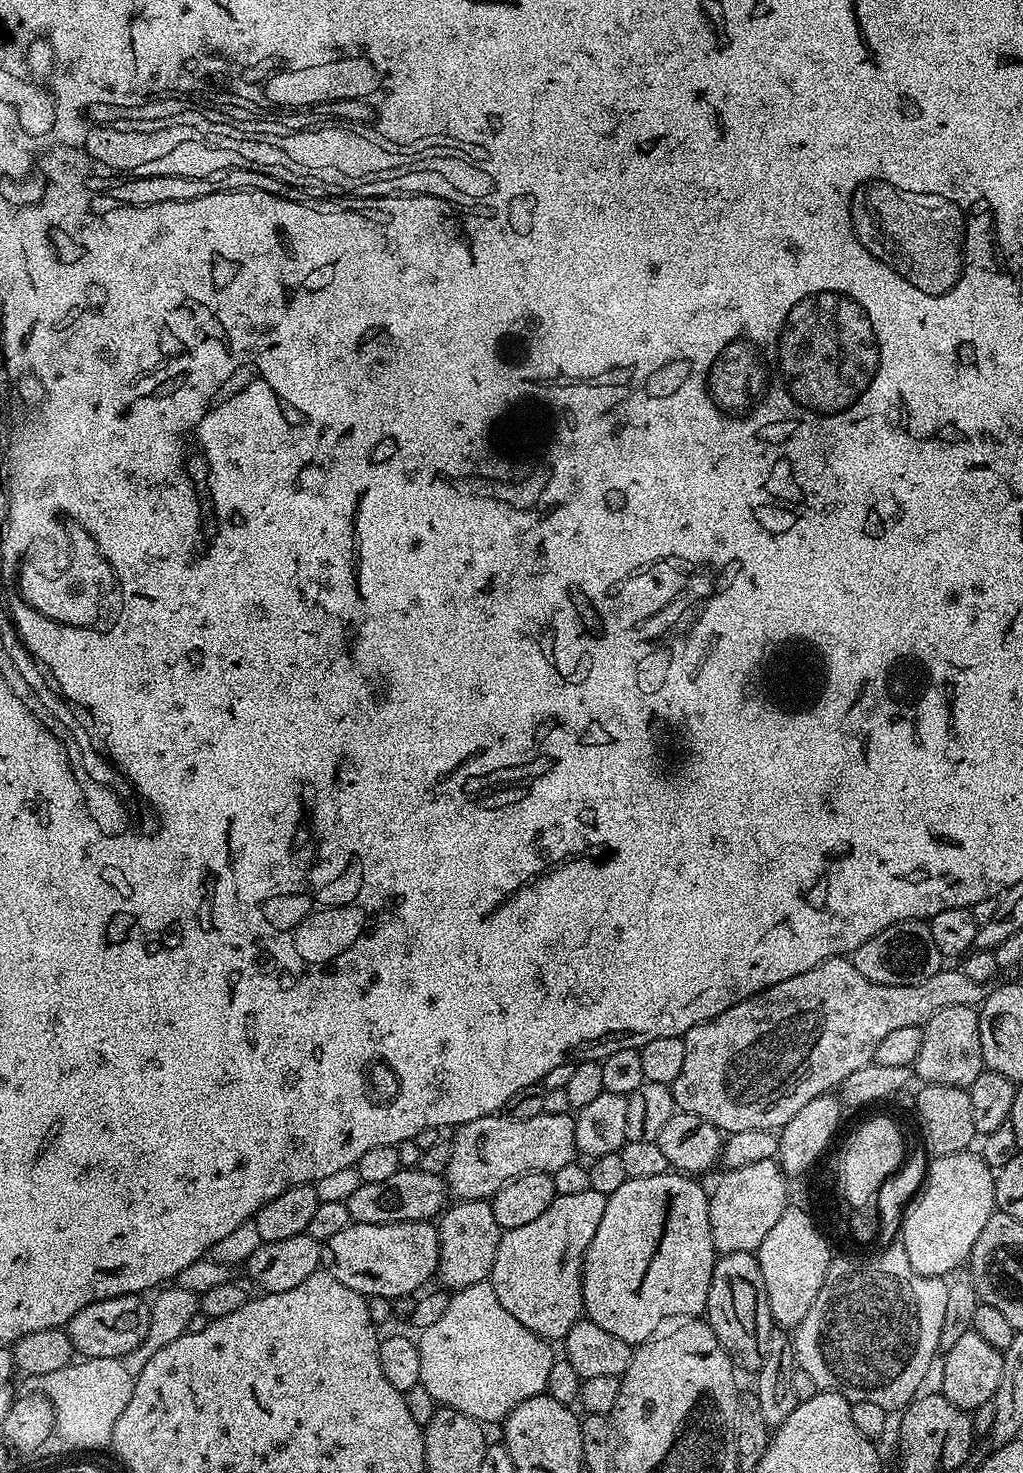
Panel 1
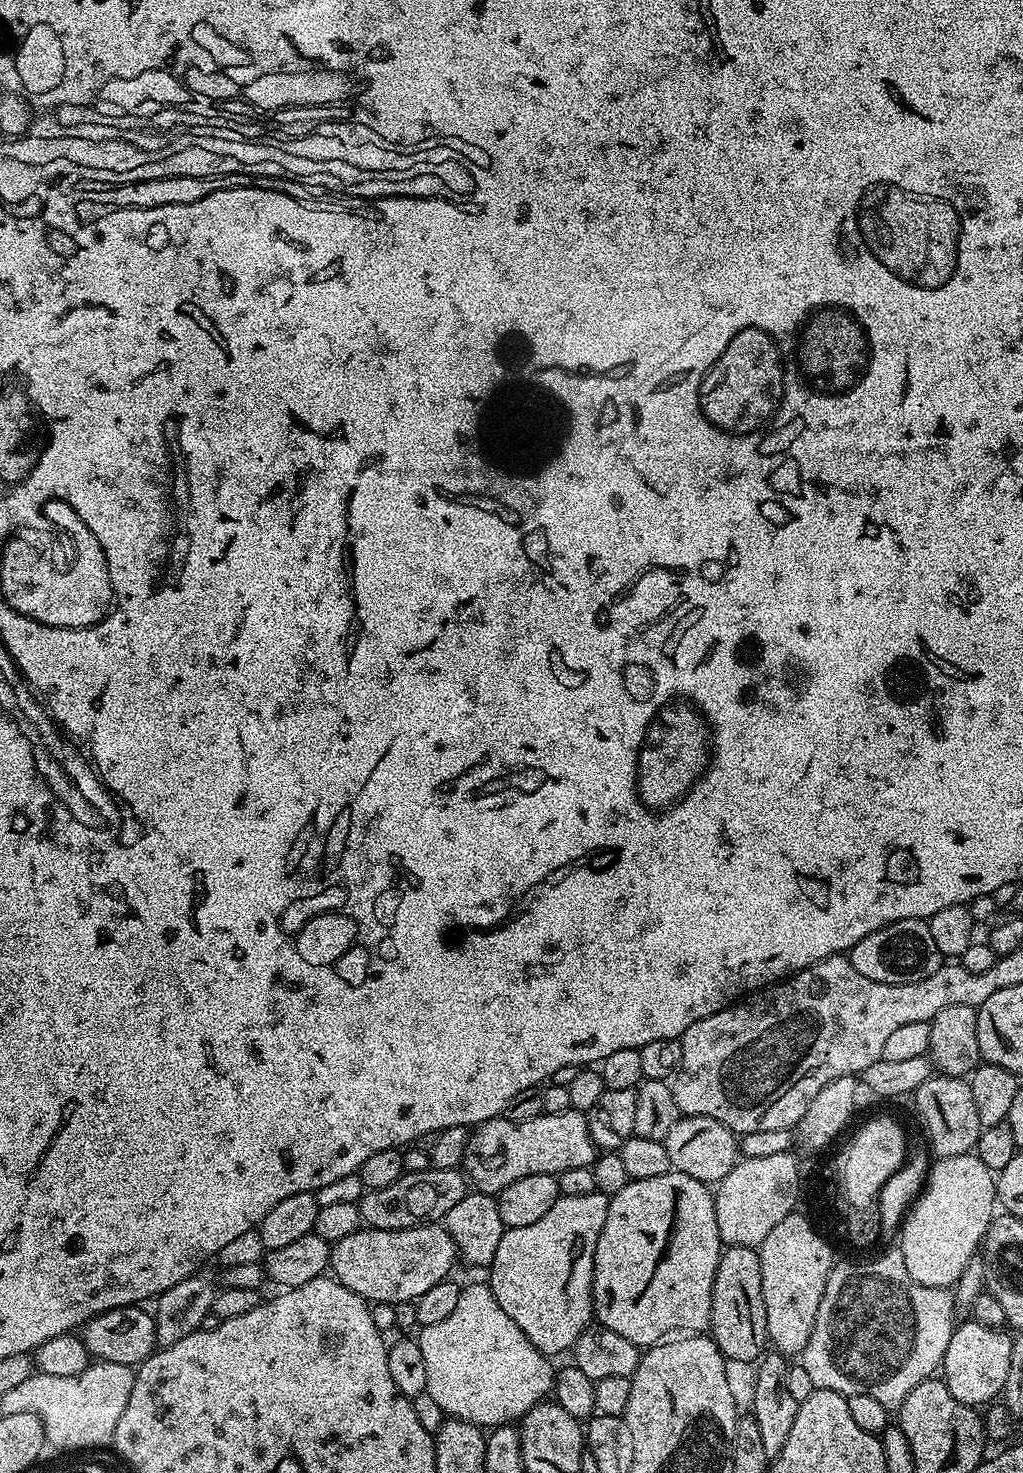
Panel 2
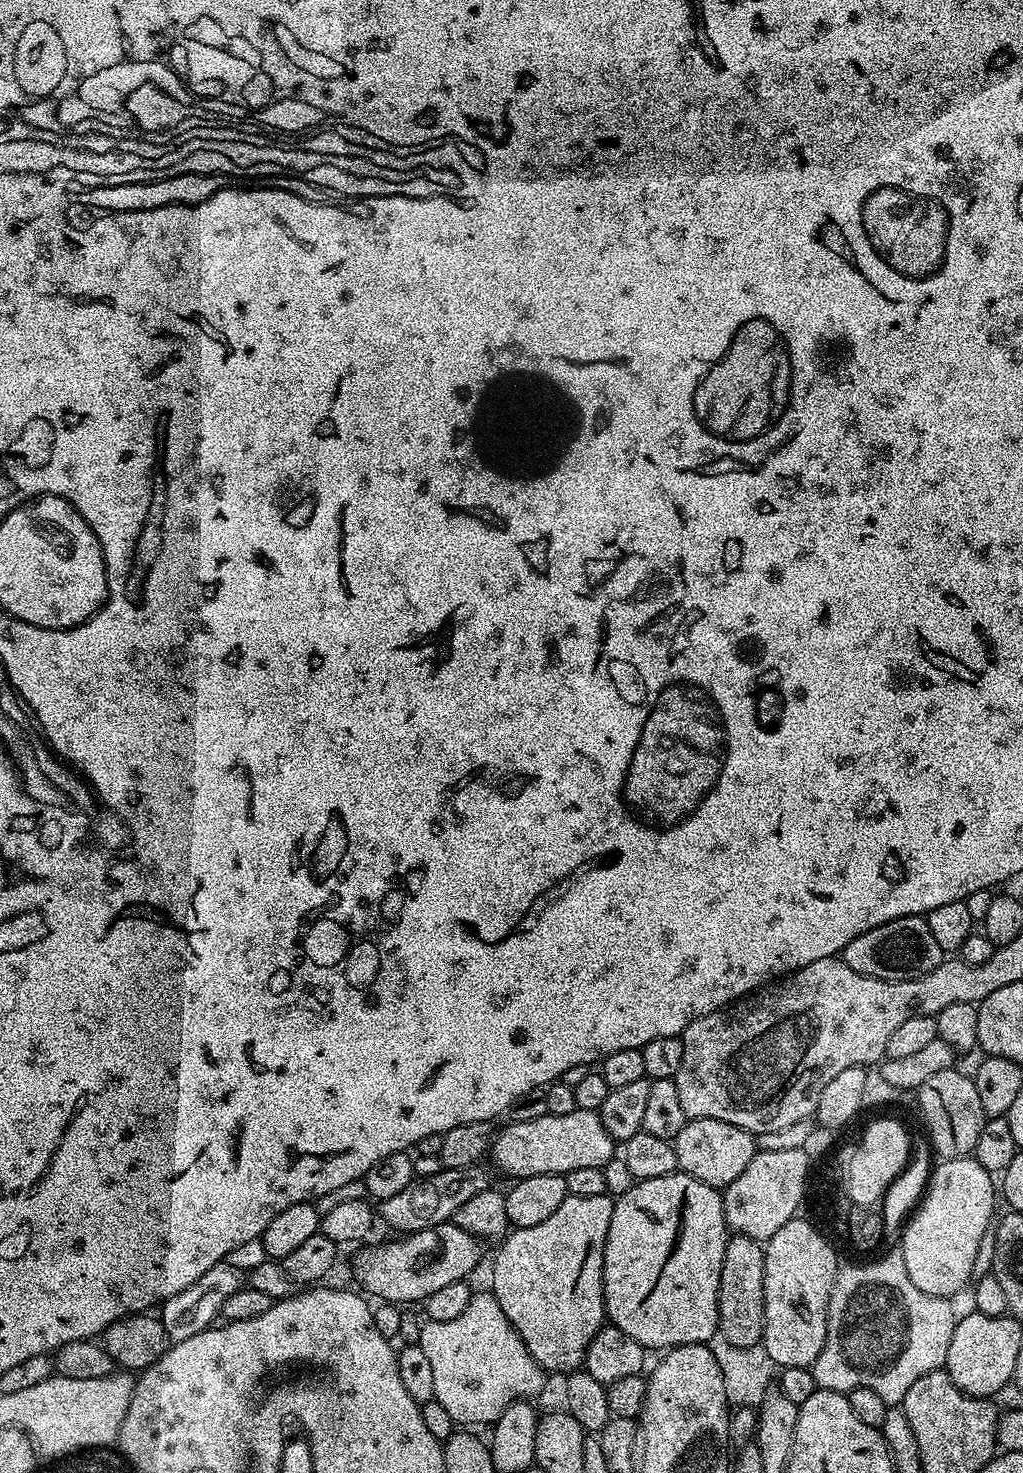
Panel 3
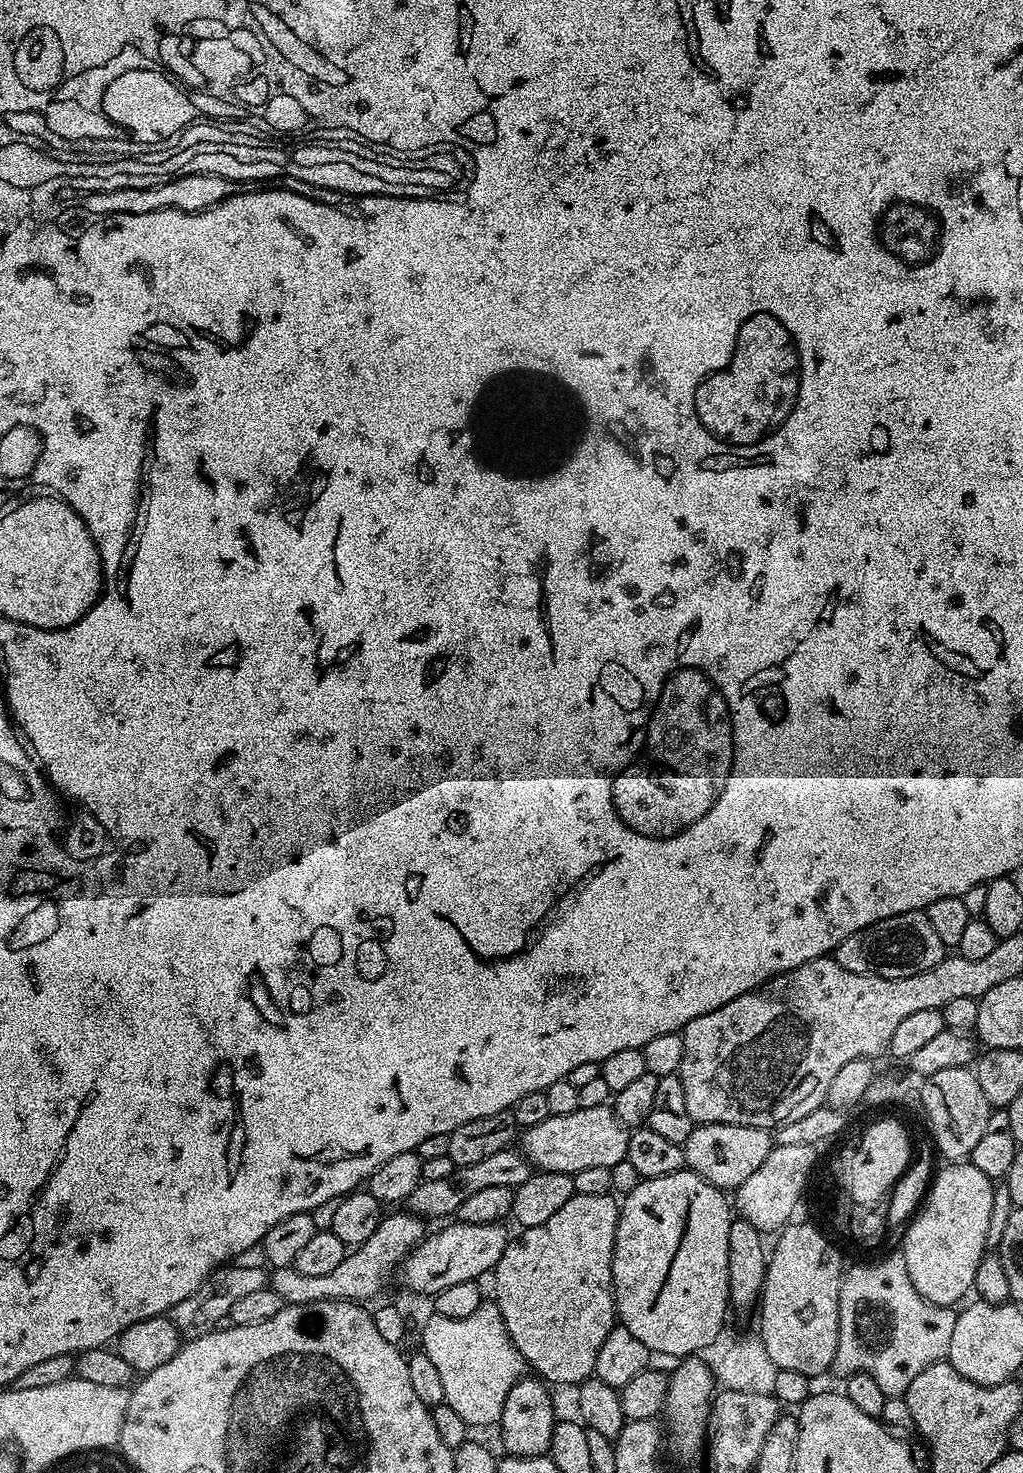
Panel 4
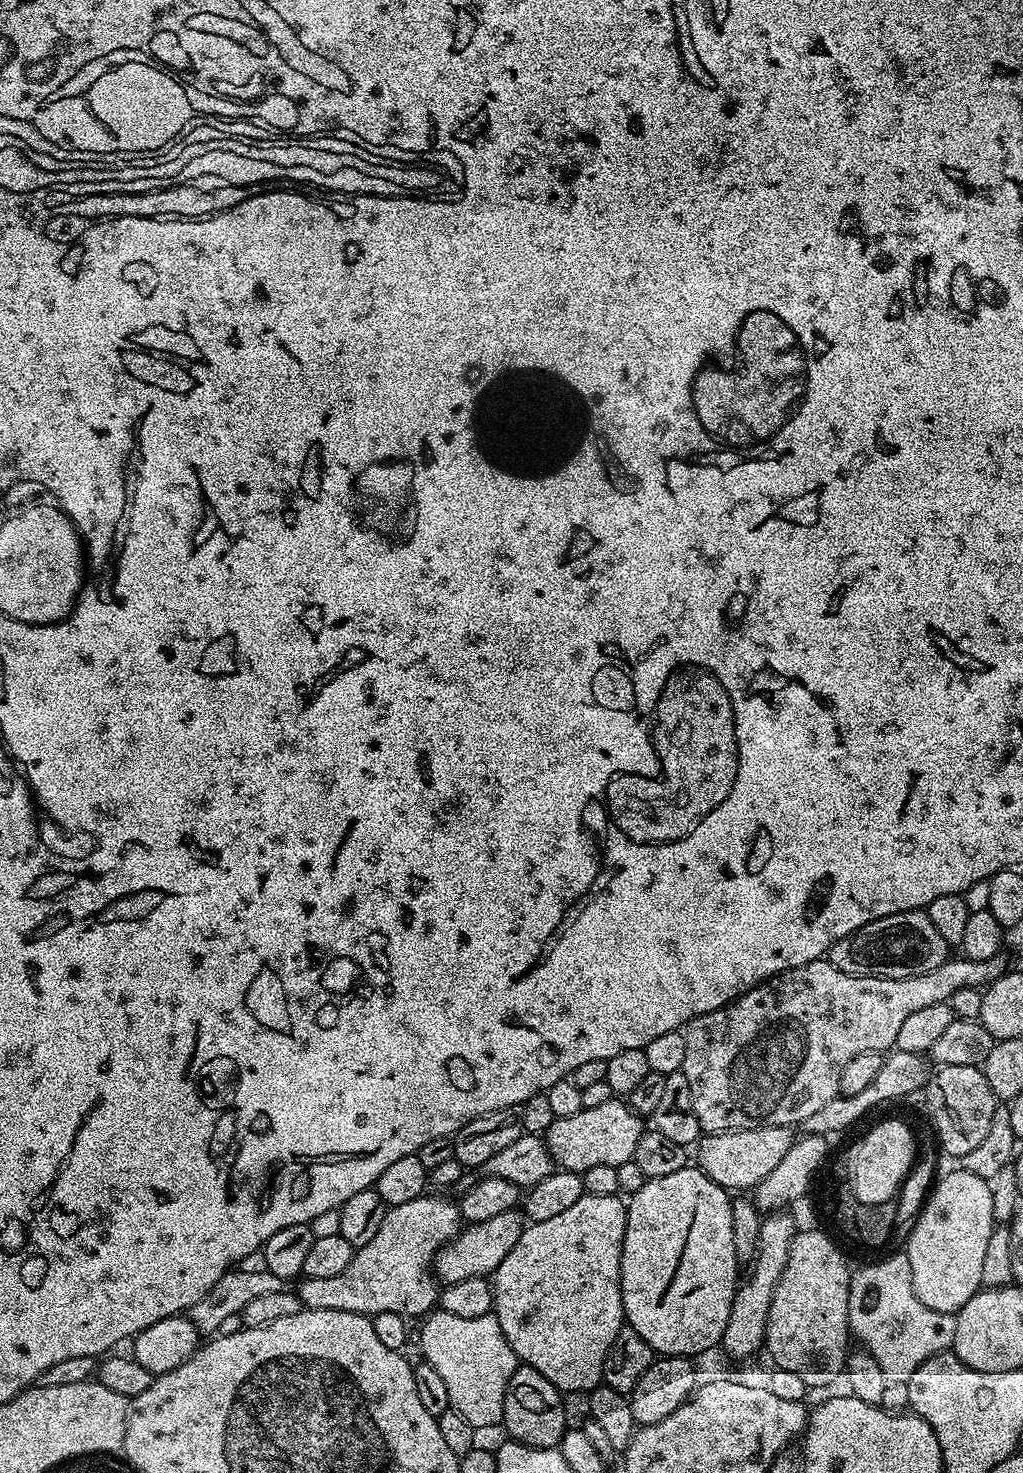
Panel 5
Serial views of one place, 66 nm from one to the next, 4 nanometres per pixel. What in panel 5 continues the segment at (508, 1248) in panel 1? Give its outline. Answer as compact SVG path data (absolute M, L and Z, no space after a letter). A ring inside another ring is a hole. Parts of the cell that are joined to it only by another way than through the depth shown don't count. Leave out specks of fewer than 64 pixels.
M586 1194L582 1198L578 1198L578 1202L574 1202L574 1206L568 1207L564 1213L558 1214L554 1218L546 1218L546 1222L529 1223L524 1229L522 1238L518 1238L514 1250L510 1250L510 1254L506 1254L506 1258L502 1258L502 1262L490 1277L494 1315L498 1318L498 1326L502 1326L502 1334L506 1334L506 1342L510 1342L517 1361L521 1365L538 1370L538 1374L542 1374L542 1378L546 1378L564 1394L569 1394L568 1392L587 1394L593 1388L600 1387L604 1378L606 1354L610 1350L610 1345L614 1343L614 1338L618 1338L620 1329L626 1324L622 1306L622 1290L620 1289L620 1263L622 1262L622 1238L626 1234L628 1209L625 1201L620 1199L619 1195L598 1198Z

